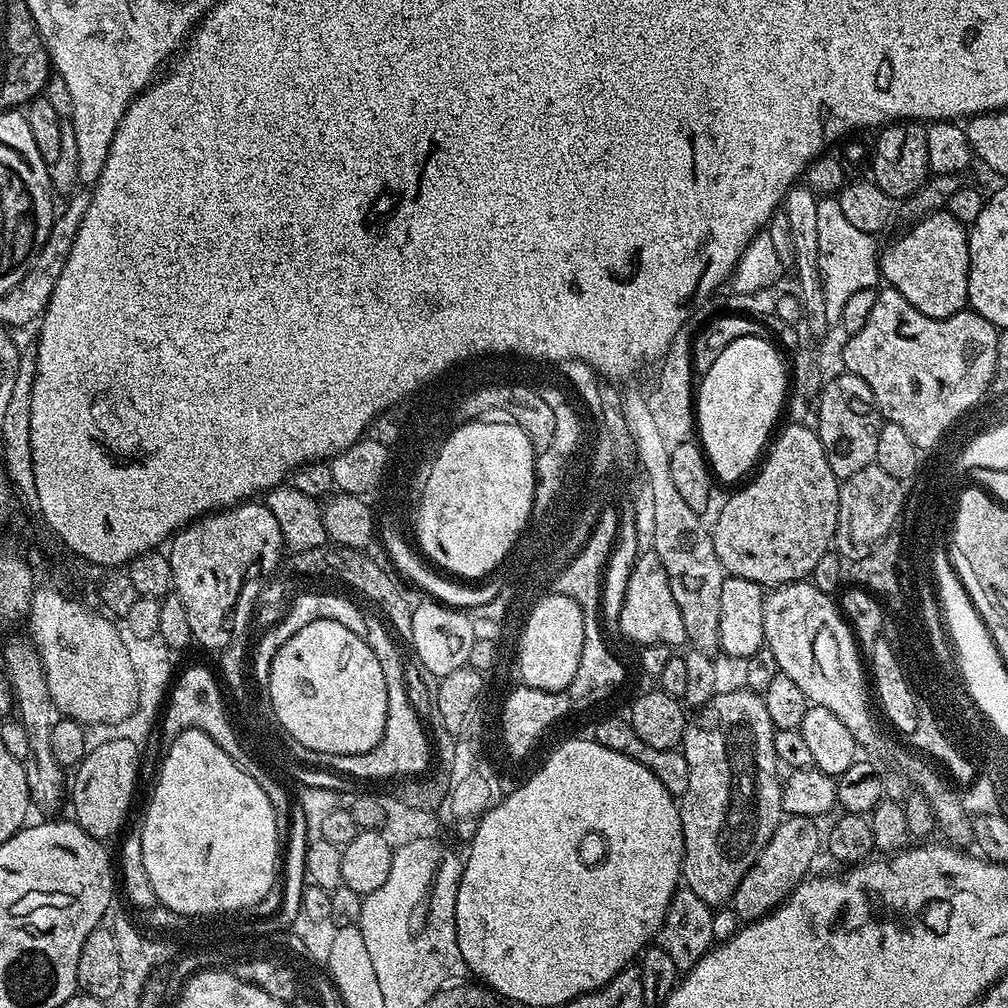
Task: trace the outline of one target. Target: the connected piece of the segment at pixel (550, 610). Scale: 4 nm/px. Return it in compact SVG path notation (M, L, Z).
M563 594L554 600L544 600L544 604L532 612L528 632L524 632L522 670L527 679L538 686L538 690L561 692L570 686L570 682L574 682L576 656L581 656L583 652L583 620L580 606Z

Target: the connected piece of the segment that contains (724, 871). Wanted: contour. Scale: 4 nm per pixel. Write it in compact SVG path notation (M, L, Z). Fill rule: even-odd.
M746 686L739 687L729 692L717 691L704 703L689 719L682 745L686 766L690 766L690 786L686 786L686 794L678 800L678 826L684 839L682 880L710 906L724 906L731 901L738 882L746 878L750 866L754 866L758 854L762 854L785 815L780 797L782 776L776 773L778 759L770 713L761 693L752 692Z

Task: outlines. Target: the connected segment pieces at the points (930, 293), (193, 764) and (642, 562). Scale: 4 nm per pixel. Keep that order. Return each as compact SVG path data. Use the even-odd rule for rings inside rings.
M947 210L931 212L915 221L893 244L883 245L878 256L880 275L887 287L898 290L914 310L935 320L965 311L970 274L969 229Z
M188 729L178 734L164 754L164 761L160 764L160 777L157 778L156 789L152 792L152 801L144 812L144 825L138 829L142 842L142 863L146 866L146 878L150 878L150 886L154 886L157 901L172 904L172 908L176 908L179 912L213 912L224 908L236 908L236 904L251 903L264 898L266 892L278 883L276 855L280 852L282 835L275 828L274 809L270 806L262 786L247 773L246 768L240 768L213 738L208 737L200 729Z
M652 550L639 553L630 572L630 580L626 585L625 601L618 623L618 631L628 640L633 640L636 646L645 644L667 644L677 646L687 641L685 623L682 622L682 613L674 602L670 590L670 580L667 578L666 567L662 559Z

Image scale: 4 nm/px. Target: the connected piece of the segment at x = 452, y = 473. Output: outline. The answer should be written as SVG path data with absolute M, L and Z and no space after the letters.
M474 421L464 424L446 446L439 446L438 454L440 457L431 461L432 480L424 491L424 508L418 504L414 508L419 551L453 577L483 578L491 563L499 561L505 549L514 544L514 532L522 532L528 522L535 496L537 453L518 425Z

